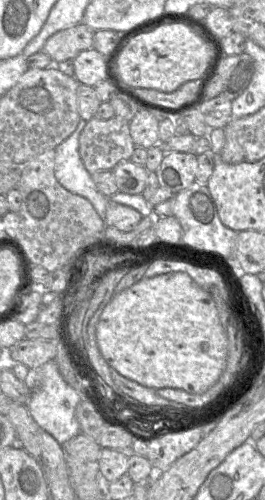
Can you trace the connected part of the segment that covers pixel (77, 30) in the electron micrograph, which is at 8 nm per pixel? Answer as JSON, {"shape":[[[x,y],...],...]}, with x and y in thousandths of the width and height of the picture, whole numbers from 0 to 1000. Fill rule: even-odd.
{"shape":[[[313,44],[189,72],[155,102],[208,124],[275,120],[306,102],[351,92],[358,62]]]}

